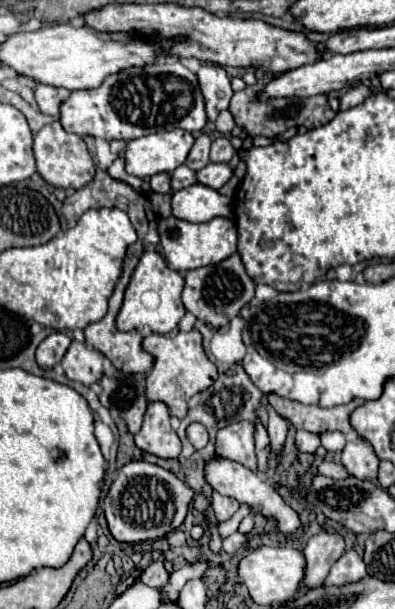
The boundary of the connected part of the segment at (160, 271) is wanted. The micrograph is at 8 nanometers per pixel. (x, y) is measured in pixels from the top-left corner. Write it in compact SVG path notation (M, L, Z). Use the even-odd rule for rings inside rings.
M153 249L145 251L125 289L123 307L117 315L117 329L119 331L131 331L131 329L141 331L143 327L151 327L153 333L161 333L161 335L175 331L179 321L185 315L185 307L181 303L183 287L185 287L185 279L177 271L169 269L161 253Z

